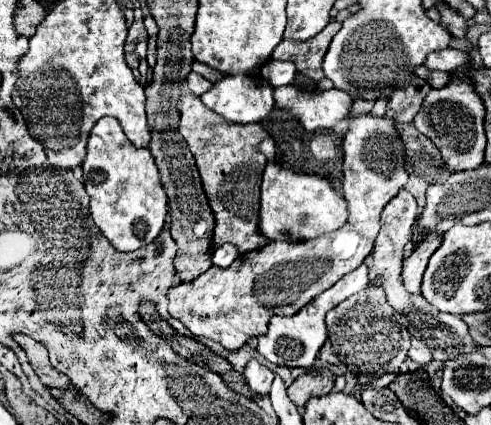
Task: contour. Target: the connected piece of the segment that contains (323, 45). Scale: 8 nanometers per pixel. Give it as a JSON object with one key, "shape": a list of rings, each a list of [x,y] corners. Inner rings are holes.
{"shape":[[[331,21],[321,33],[317,33],[315,37],[311,37],[307,41],[301,41],[301,43],[281,41],[275,47],[275,53],[271,57],[277,61],[293,61],[303,75],[307,75],[309,79],[313,79],[317,83],[323,77],[323,71],[321,71],[323,55],[327,53],[329,43],[339,29],[341,29],[341,23]]]}

